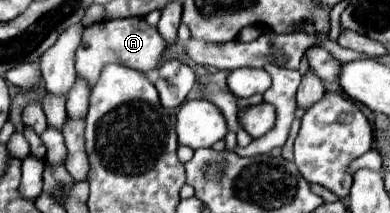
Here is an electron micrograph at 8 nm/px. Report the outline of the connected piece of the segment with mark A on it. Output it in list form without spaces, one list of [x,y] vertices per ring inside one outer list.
[[[112,19],[94,23],[84,29],[82,43],[76,49],[76,75],[82,77],[92,89],[102,67],[114,61],[120,61],[122,65],[138,69],[142,73],[148,73],[160,65],[166,47],[168,43],[162,39],[162,35],[154,27],[150,27],[144,19]]]

